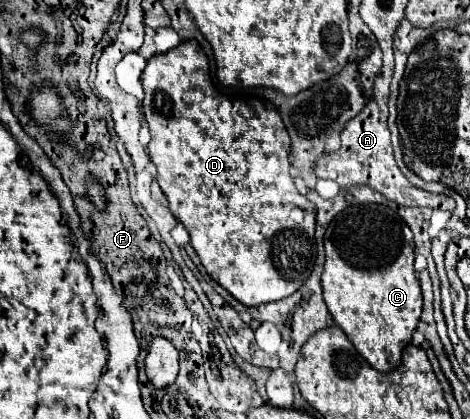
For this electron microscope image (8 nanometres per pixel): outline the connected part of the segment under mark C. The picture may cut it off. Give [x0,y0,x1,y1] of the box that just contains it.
[321,205,423,373]

